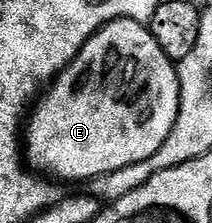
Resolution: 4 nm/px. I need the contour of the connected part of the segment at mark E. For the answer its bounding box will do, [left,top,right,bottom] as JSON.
[24,19,182,183]

